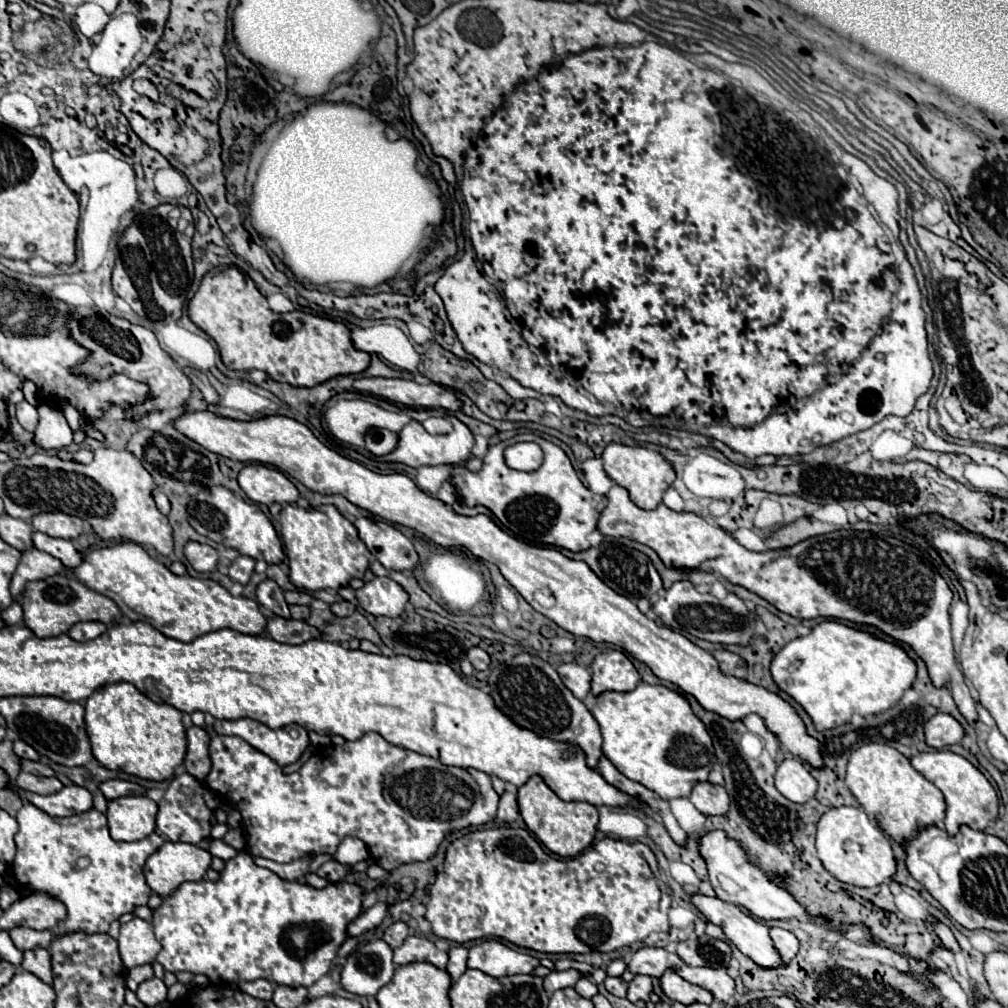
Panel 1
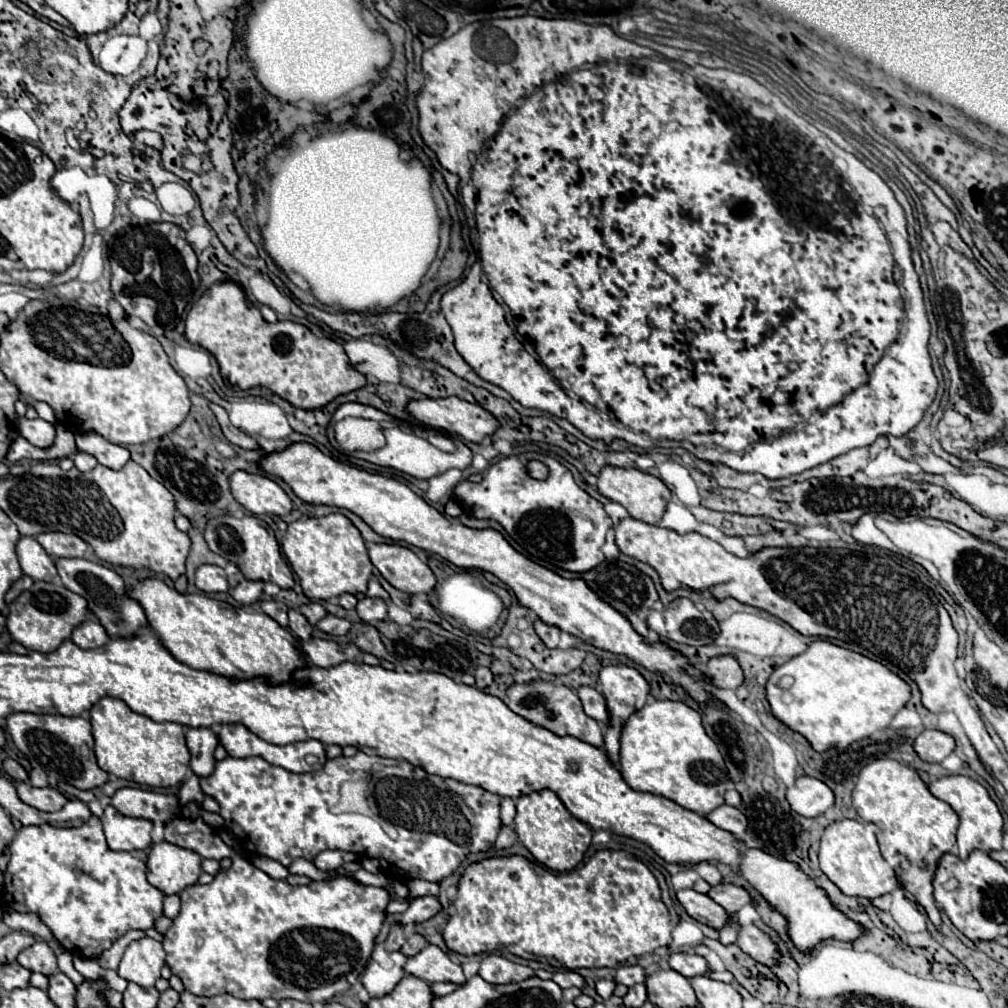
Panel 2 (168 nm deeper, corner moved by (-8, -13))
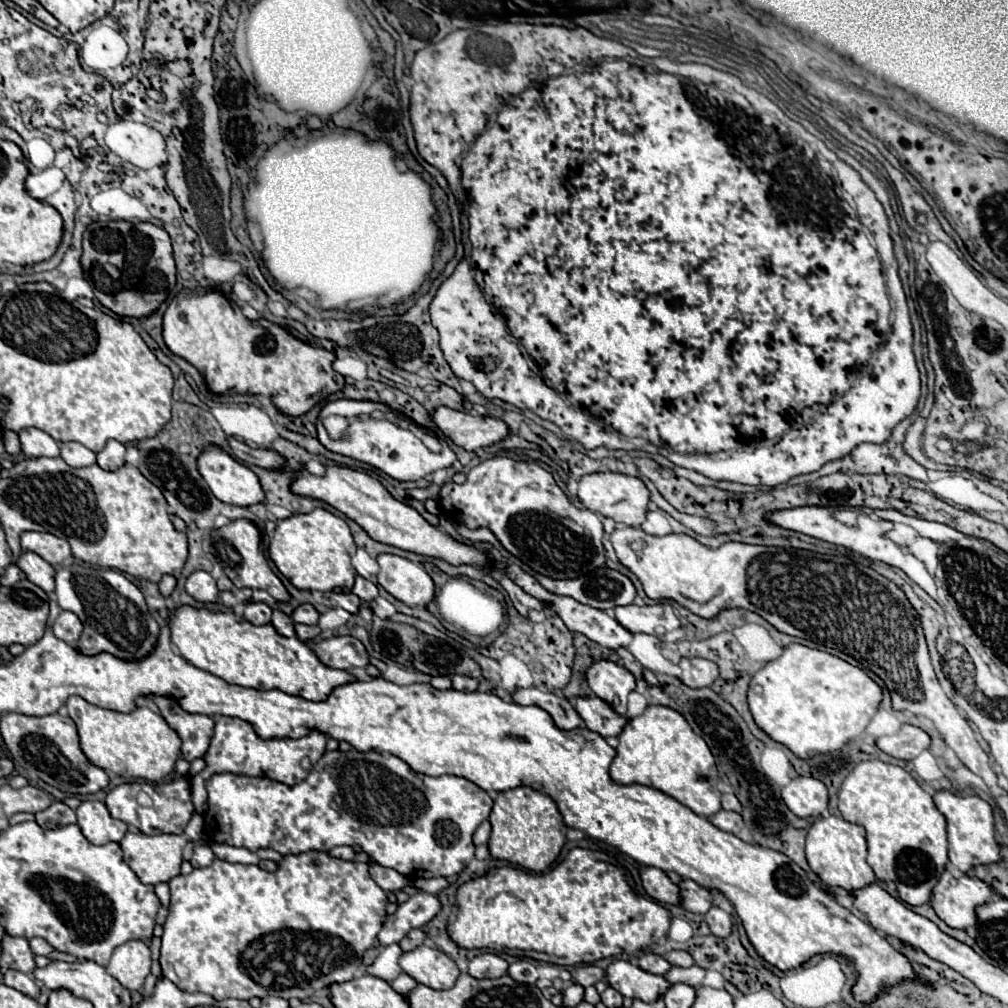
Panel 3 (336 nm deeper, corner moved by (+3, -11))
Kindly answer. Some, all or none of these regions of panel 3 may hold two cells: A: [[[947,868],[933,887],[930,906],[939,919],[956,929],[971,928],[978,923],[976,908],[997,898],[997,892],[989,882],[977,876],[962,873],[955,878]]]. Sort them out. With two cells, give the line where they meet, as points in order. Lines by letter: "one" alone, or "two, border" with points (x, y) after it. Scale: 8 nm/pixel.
A: one

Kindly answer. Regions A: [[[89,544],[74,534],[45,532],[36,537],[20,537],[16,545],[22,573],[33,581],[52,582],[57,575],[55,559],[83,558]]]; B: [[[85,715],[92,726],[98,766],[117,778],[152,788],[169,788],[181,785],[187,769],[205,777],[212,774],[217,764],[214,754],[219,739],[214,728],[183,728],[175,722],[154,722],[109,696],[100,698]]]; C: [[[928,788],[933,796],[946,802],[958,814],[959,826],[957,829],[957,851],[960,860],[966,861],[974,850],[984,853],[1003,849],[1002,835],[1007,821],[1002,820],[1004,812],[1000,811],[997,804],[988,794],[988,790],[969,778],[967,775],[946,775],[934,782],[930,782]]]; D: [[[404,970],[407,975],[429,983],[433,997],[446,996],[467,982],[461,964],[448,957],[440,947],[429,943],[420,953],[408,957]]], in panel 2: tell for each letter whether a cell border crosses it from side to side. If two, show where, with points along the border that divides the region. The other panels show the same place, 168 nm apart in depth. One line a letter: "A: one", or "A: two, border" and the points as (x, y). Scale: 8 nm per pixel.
A: two, border (35, 537), (37, 542), (54, 559)
B: two, border (184, 728), (186, 747), (190, 754), (188, 763), (190, 767)
C: one
D: two, border (429, 983), (444, 981), (457, 985)

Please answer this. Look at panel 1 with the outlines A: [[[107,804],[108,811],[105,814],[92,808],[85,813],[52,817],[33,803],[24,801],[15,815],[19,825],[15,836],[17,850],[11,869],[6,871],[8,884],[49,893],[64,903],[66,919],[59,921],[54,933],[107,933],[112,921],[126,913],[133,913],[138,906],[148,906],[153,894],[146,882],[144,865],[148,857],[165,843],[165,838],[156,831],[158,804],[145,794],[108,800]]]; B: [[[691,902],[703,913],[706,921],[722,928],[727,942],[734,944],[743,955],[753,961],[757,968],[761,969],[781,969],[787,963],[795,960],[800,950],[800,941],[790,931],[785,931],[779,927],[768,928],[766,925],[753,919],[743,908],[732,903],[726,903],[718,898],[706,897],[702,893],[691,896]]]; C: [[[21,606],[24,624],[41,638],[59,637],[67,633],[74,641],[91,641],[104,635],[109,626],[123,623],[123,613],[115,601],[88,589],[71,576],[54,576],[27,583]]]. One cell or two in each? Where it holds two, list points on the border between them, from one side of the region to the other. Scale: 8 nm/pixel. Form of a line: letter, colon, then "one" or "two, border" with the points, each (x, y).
A: two, border (105, 814), (110, 835), (116, 840), (139, 840), (155, 831)
B: two, border (769, 928), (771, 940), (782, 958), (787, 962)
C: two, border (108, 626), (98, 620), (84, 620), (76, 622), (66, 632)

